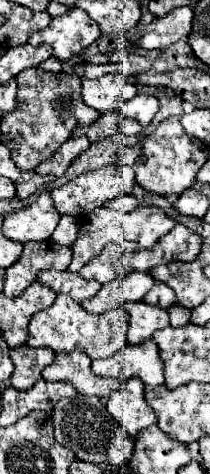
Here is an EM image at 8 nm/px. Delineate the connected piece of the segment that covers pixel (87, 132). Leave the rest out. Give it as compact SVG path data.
M115 112L115 114L99 116L99 120L87 128L75 128L73 136L87 136L91 142L99 142L117 132L119 132L119 114Z

